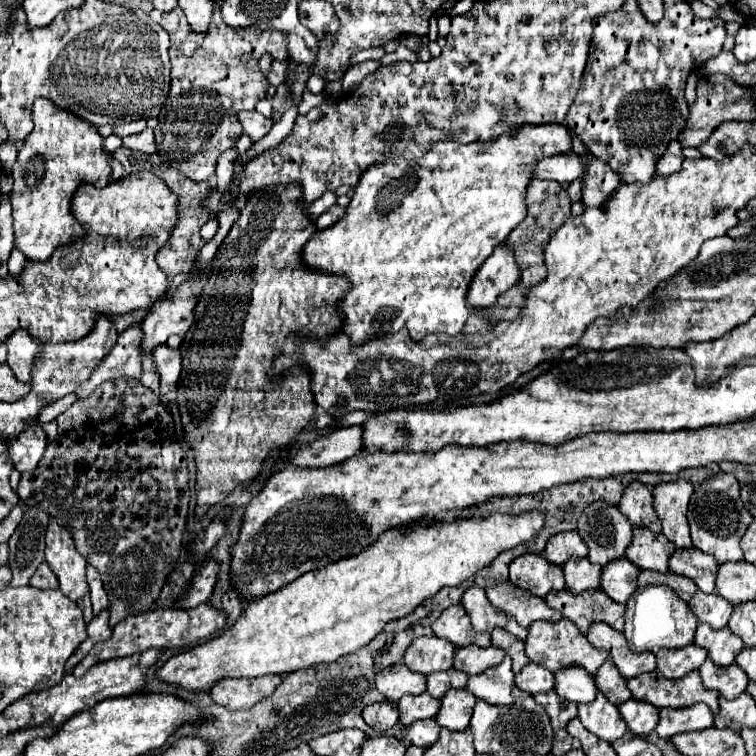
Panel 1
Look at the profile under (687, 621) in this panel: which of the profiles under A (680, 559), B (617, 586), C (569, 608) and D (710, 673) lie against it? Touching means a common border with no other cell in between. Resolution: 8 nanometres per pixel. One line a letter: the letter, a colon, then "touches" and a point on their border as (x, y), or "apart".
A: apart
B: touches (631, 594)
C: touches (623, 617)
D: apart

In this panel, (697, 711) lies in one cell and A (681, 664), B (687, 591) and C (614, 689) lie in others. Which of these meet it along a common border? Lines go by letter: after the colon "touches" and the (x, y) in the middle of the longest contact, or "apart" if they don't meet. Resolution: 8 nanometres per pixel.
A: apart
B: apart
C: apart

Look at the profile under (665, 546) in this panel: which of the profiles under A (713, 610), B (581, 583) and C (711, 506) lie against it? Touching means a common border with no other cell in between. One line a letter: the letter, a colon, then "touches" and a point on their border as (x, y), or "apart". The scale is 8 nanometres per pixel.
A: apart
B: apart
C: apart

